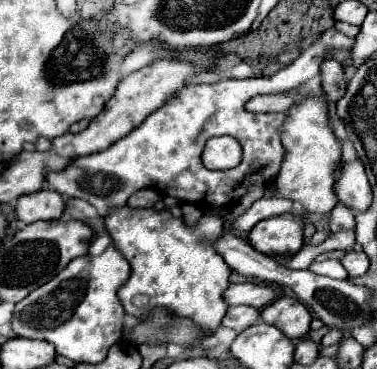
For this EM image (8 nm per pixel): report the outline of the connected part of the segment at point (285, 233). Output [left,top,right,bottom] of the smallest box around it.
[249,213,307,257]

